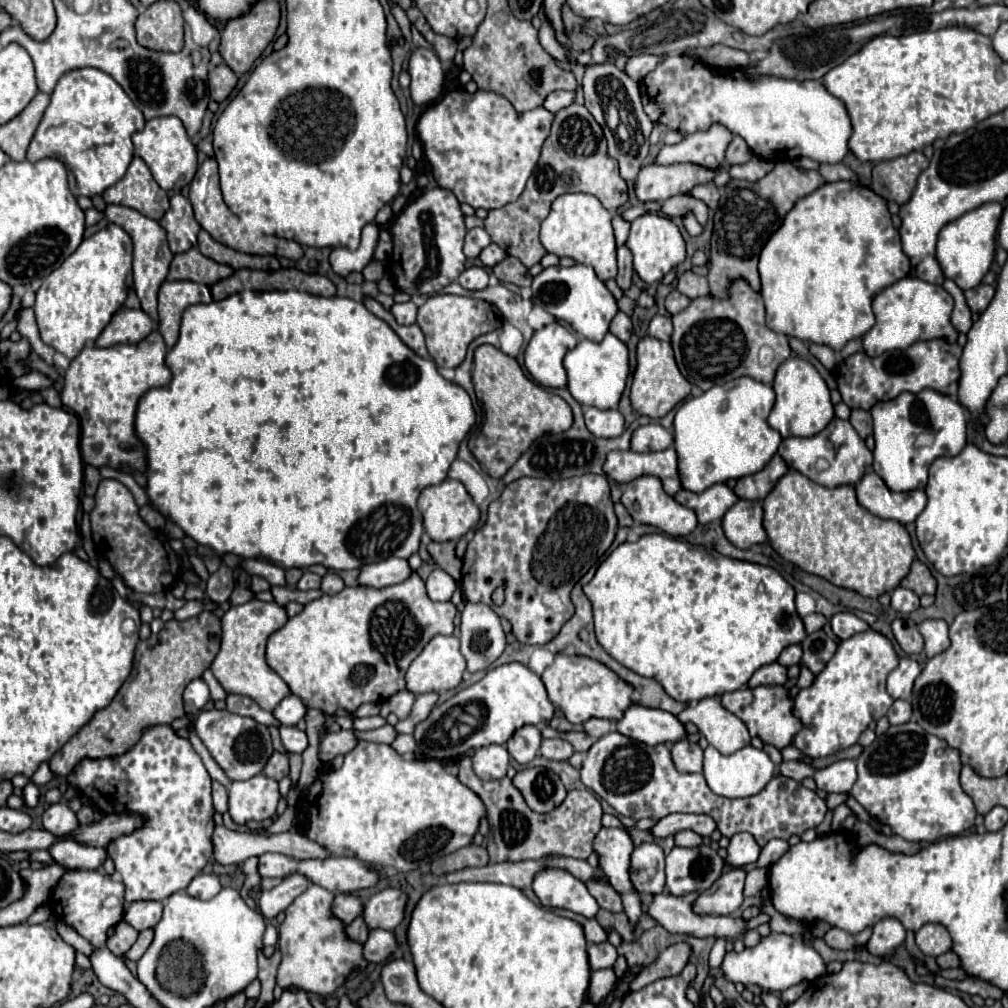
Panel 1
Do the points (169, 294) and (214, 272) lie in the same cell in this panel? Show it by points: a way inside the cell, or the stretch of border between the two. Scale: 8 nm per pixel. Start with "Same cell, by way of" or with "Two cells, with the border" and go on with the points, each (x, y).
Two cells, with the border (167, 281), (191, 280), (192, 282), (197, 282), (199, 284), (204, 284), (210, 287)

